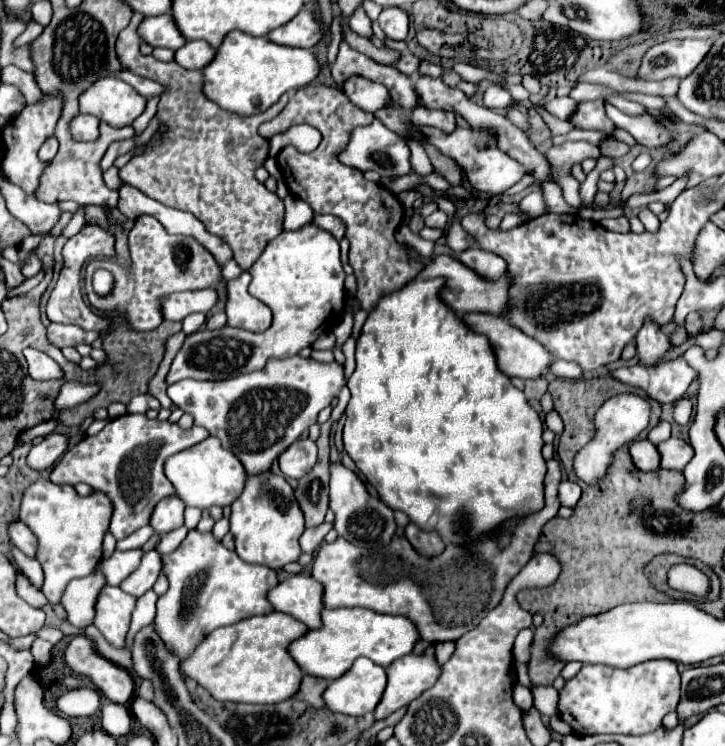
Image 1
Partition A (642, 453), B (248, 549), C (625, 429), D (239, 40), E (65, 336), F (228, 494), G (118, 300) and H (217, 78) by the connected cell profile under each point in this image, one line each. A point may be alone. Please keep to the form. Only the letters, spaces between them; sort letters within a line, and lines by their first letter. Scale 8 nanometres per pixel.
A
B
C
D H
E
F
G

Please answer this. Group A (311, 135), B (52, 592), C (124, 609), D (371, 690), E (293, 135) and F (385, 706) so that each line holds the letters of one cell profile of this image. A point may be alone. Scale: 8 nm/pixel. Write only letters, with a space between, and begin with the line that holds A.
A E
B
C
D
F

